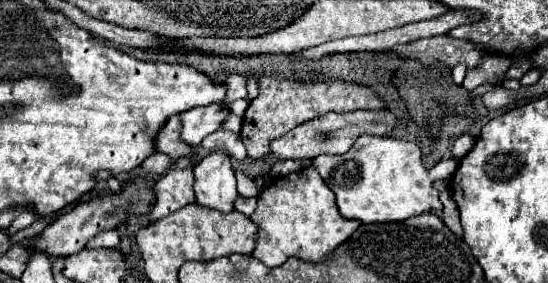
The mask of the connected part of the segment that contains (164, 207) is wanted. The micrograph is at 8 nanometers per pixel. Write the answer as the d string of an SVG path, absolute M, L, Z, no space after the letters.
M174 168L174 170L166 172L154 184L156 204L150 212L150 224L156 222L158 218L164 218L164 216L188 206L188 204L194 204L192 184L194 184L192 168L186 168L186 170Z

